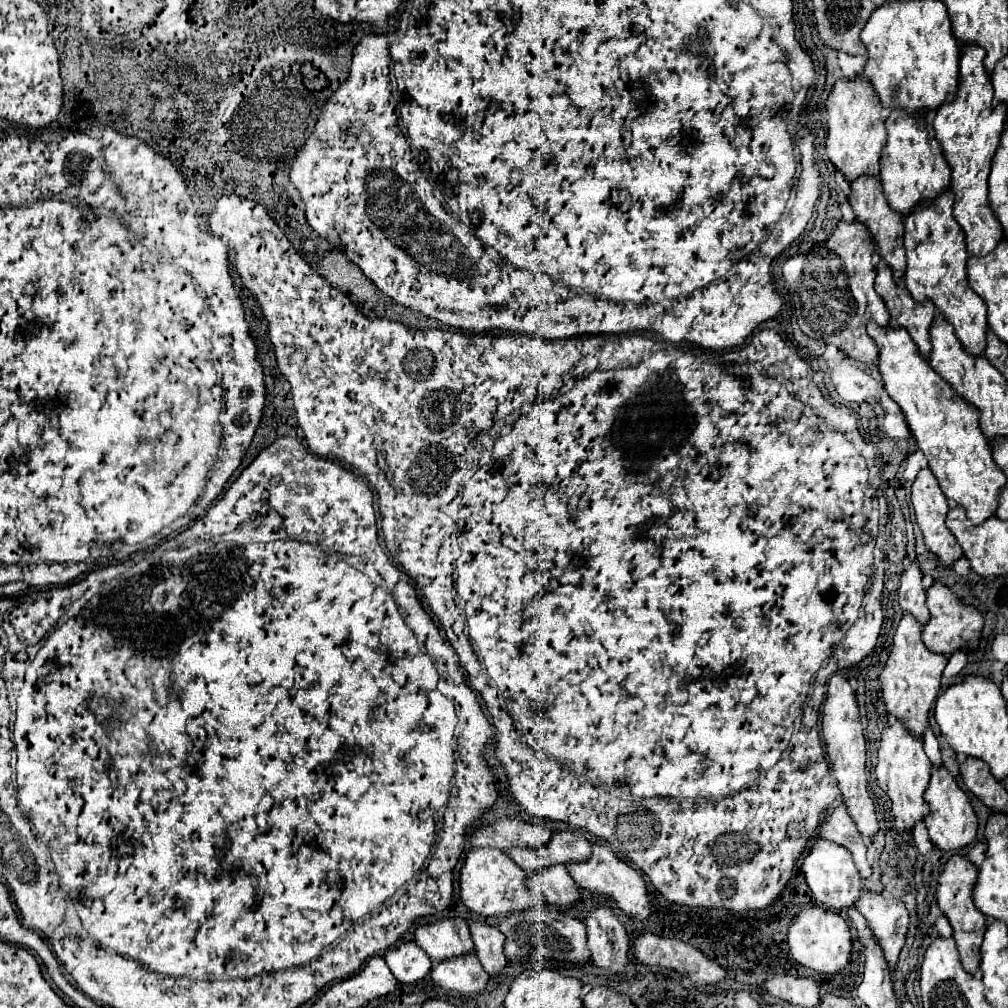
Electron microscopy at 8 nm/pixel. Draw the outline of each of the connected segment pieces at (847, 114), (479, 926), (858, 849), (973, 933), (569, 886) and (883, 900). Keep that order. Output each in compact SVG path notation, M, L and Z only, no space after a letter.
M838 80L826 100L828 138L826 156L844 174L848 182L860 176L878 176L882 148L886 144L886 128L882 120L882 104L868 80Z
M468 922L468 924L476 946L474 952L476 958L482 962L488 974L498 974L508 964L504 956L504 942L506 942L504 934L484 922Z
M844 804L838 806L826 818L826 822L820 826L820 838L836 842L836 844L848 848L852 852L854 864L858 866L862 878L870 878L872 870L868 866L868 860L866 860L866 844L864 844L862 836L858 834L858 830L854 826L854 820L846 814L846 806Z
M952 856L938 878L938 890L936 890L938 906L942 914L950 920L950 926L954 928L954 940L960 950L962 966L970 974L976 974L980 970L980 944L986 932L986 916L982 916L982 912L976 910L972 900L972 890L976 880L978 880L978 868L964 856Z
M560 864L552 866L550 870L534 876L534 878L528 878L528 886L530 886L530 890L544 894L548 904L558 906L562 910L574 906L580 900L580 890L578 890L576 882L568 874L566 866L560 866Z
M862 888L862 894L856 902L856 910L866 918L868 928L872 930L876 944L882 948L888 966L896 968L910 922L906 906L886 892L876 894Z

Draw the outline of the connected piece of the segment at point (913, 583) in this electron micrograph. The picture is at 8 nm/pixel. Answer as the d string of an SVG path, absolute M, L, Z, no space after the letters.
M912 562L902 574L898 604L906 614L914 616L922 626L928 624L930 614L926 610L926 592L922 588L922 572L918 568L918 562Z

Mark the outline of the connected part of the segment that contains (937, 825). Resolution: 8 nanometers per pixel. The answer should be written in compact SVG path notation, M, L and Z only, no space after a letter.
M934 768L932 770L932 780L930 786L924 794L924 800L930 806L930 814L924 820L930 840L944 852L954 852L954 850L962 850L968 844L972 844L976 840L976 832L978 832L978 818L972 810L972 804L966 796L966 792L956 784L954 776L944 768Z

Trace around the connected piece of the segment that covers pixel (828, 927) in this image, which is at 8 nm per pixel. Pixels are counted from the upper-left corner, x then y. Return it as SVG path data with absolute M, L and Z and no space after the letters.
M810 906L810 908L804 908L800 916L796 916L796 920L792 922L788 932L788 946L790 946L792 958L800 966L816 974L842 974L850 964L852 932L840 914L828 912L822 906Z

